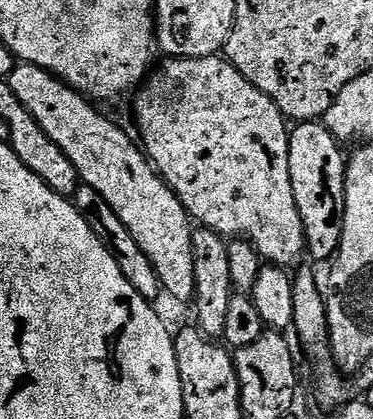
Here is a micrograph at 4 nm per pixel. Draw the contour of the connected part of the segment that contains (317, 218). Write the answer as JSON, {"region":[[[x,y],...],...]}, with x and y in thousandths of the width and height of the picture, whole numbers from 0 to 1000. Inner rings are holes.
{"region":[[[863,286],[796,294],[777,310],[772,401],[783,430],[783,458],[815,535],[815,563],[828,613],[882,628],[903,606],[922,554],[928,504],[928,389],[930,370]]]}

